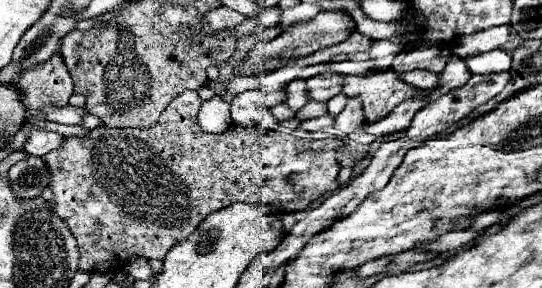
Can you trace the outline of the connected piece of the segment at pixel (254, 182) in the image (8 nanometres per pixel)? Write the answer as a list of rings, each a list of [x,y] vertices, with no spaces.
[[[189,90],[183,92],[181,96],[177,96],[161,114],[159,122],[153,128],[95,128],[87,138],[65,138],[65,144],[55,150],[49,152],[43,160],[49,168],[51,174],[51,192],[55,196],[55,214],[61,216],[67,226],[71,228],[73,236],[77,238],[79,244],[79,270],[85,272],[111,272],[111,270],[121,270],[119,266],[123,266],[127,262],[127,258],[131,256],[141,256],[141,258],[157,258],[163,260],[165,252],[183,242],[209,214],[227,208],[233,202],[247,202],[247,204],[259,204],[261,208],[271,208],[273,214],[289,214],[289,212],[299,212],[305,210],[311,202],[315,202],[319,196],[337,190],[337,174],[339,174],[339,164],[335,162],[335,154],[339,150],[337,140],[307,140],[307,138],[298,138],[293,136],[291,132],[277,132],[277,130],[267,130],[263,126],[253,126],[253,128],[243,128],[243,126],[229,126],[225,132],[221,134],[207,134],[205,130],[201,130],[199,122],[197,122],[197,112],[201,108],[203,100],[199,98],[197,92]]]

